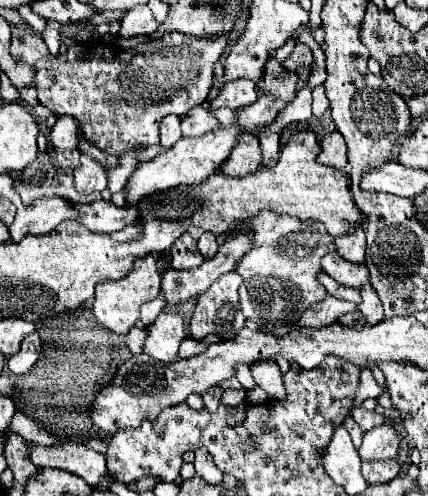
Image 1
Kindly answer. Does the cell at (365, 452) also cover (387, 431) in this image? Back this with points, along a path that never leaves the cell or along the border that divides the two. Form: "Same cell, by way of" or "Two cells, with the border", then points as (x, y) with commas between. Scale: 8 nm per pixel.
Same cell, by way of (376, 439)

